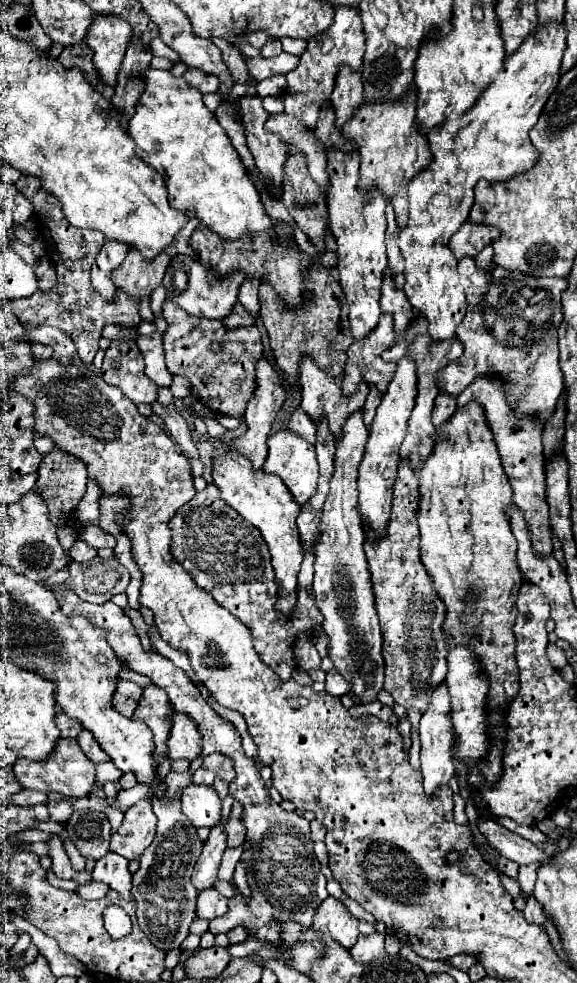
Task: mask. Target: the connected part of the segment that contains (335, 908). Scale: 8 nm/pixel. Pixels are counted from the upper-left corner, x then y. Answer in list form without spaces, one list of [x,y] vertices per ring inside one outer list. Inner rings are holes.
[[[328,897],[314,915],[312,929],[322,931],[322,927],[326,927],[332,939],[346,949],[350,949],[358,939],[358,919],[336,897]]]

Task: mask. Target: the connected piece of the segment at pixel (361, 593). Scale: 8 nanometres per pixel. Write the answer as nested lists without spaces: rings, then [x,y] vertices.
[[[356,411],[352,417],[346,419],[344,423],[344,439],[336,445],[336,457],[334,457],[334,477],[330,481],[330,495],[328,501],[324,503],[322,509],[322,521],[320,521],[320,531],[322,537],[316,543],[314,555],[314,597],[316,597],[316,607],[320,609],[324,621],[322,627],[328,635],[328,655],[334,661],[334,667],[348,677],[352,689],[350,695],[354,695],[360,705],[372,703],[378,699],[378,693],[384,683],[384,657],[382,657],[382,631],[378,625],[378,615],[374,607],[374,593],[372,593],[372,583],[370,583],[370,571],[364,555],[364,541],[366,533],[360,525],[360,515],[356,511],[356,501],[358,501],[358,489],[356,489],[356,479],[358,479],[358,465],[364,455],[364,447],[368,441],[368,431],[362,423],[362,411]]]

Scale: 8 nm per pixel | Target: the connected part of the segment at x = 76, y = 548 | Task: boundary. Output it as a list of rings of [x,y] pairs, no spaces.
[[[78,539],[78,541],[72,545],[72,549],[70,549],[70,557],[72,557],[76,563],[88,563],[88,561],[92,561],[96,555],[98,555],[98,553],[96,553],[94,549],[90,549],[82,539]]]

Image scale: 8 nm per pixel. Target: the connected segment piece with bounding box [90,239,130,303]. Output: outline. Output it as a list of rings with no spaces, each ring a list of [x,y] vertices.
[[[104,241],[102,251],[98,253],[94,265],[92,265],[92,285],[94,289],[100,293],[100,297],[104,297],[104,301],[112,303],[116,299],[116,287],[110,281],[110,273],[120,267],[120,263],[124,261],[126,253],[128,253],[128,245],[122,245],[118,241]]]

